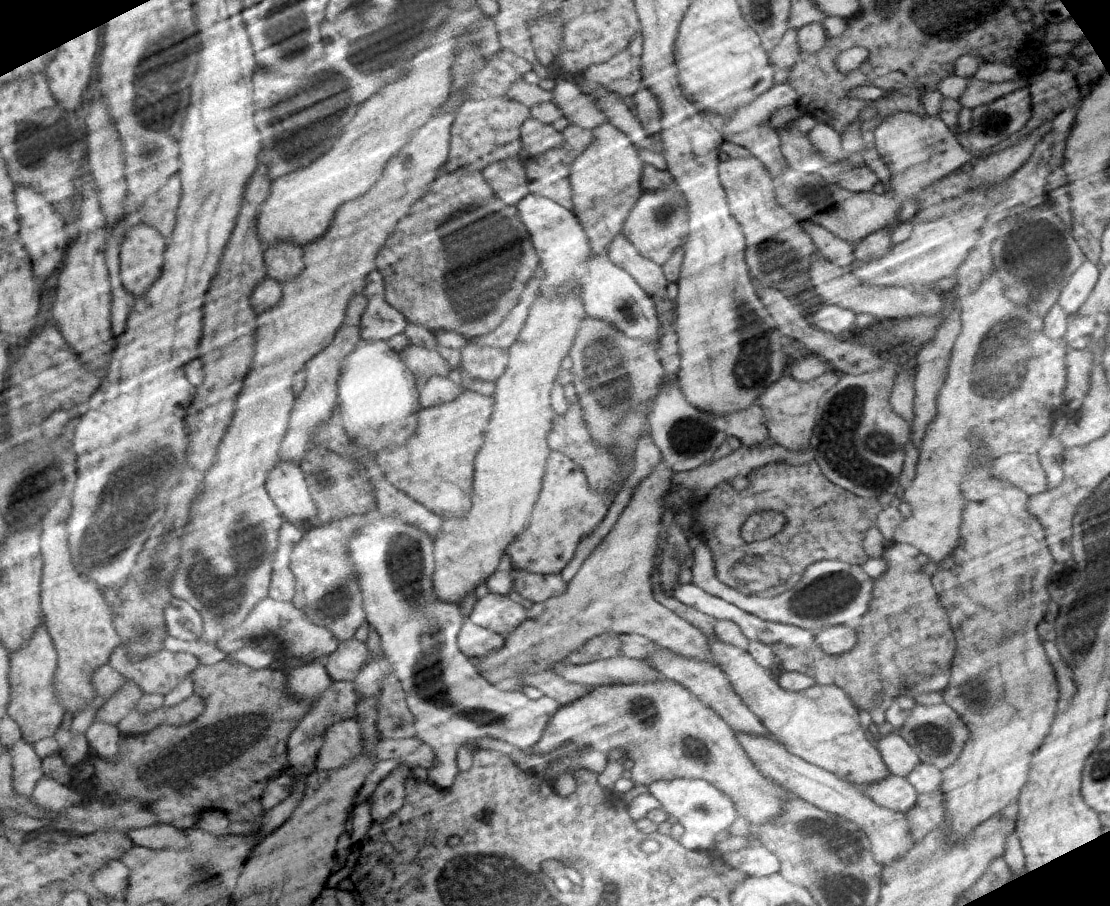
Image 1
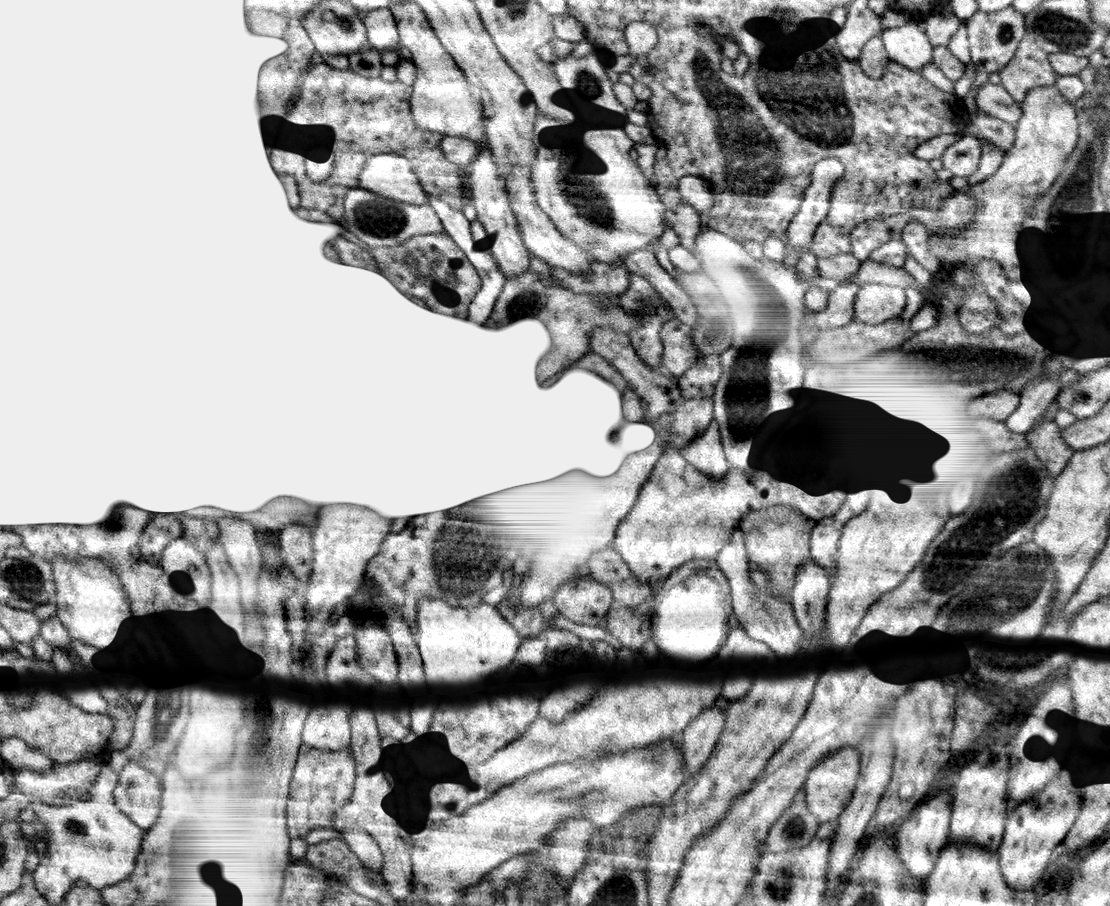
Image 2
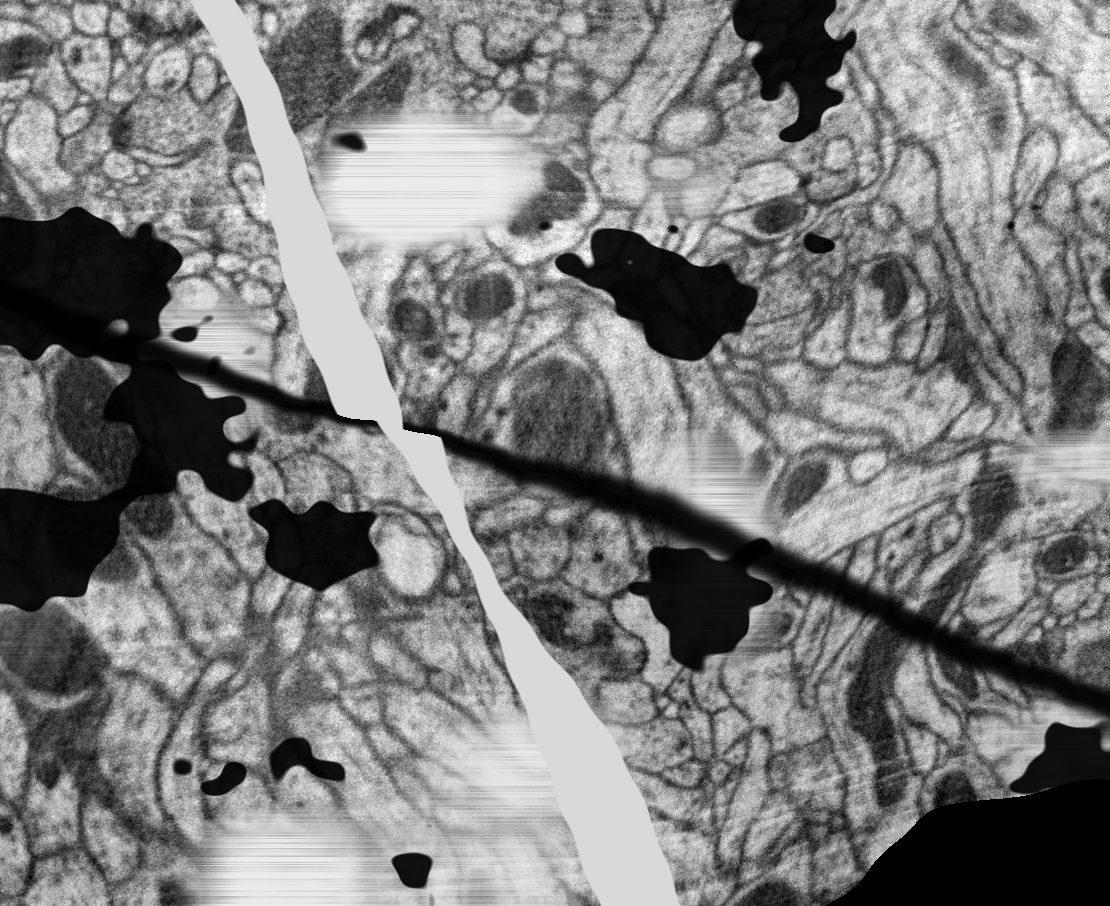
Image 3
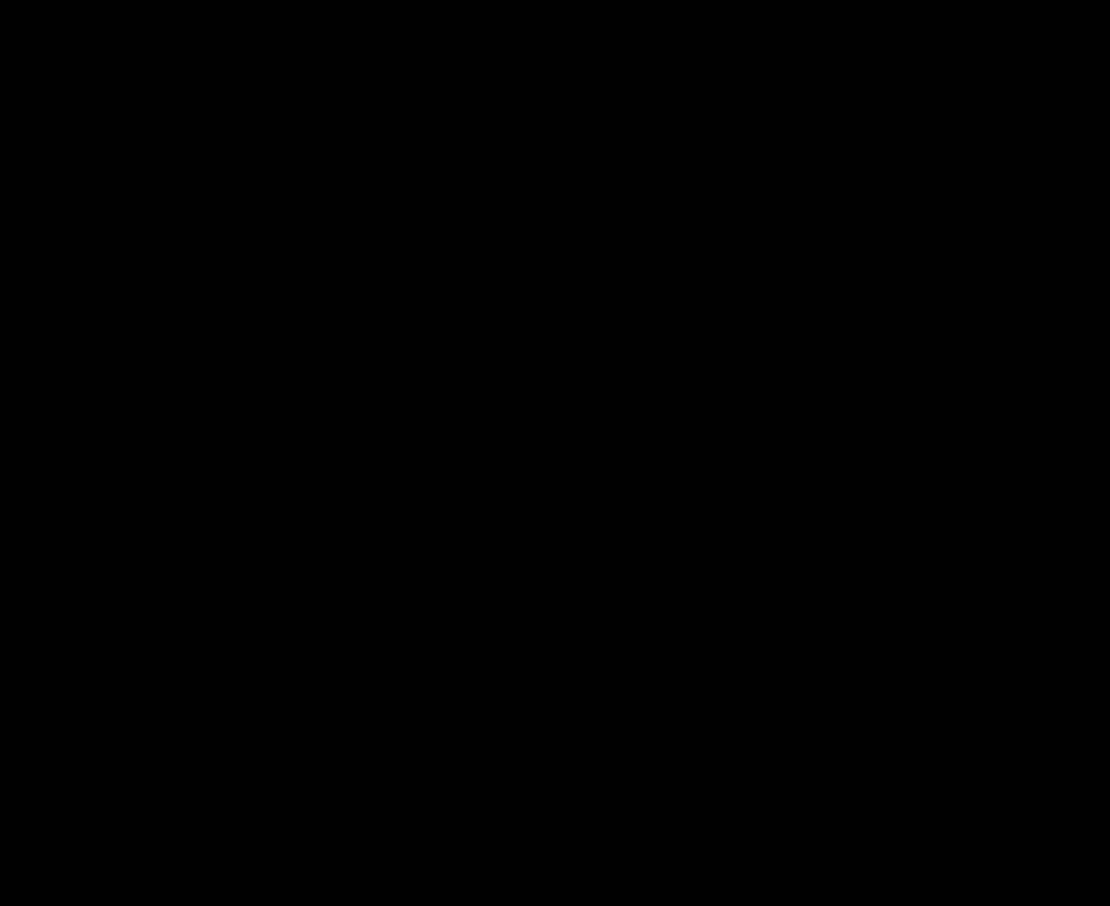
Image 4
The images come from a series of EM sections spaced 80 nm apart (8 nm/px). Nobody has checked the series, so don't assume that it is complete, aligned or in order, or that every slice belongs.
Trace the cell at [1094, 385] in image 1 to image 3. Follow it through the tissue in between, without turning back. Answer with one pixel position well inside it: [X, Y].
[1094, 197]

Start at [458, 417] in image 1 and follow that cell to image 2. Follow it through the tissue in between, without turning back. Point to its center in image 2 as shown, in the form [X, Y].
[679, 515]

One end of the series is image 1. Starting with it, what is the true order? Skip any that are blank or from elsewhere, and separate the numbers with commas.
1, 2, 3

